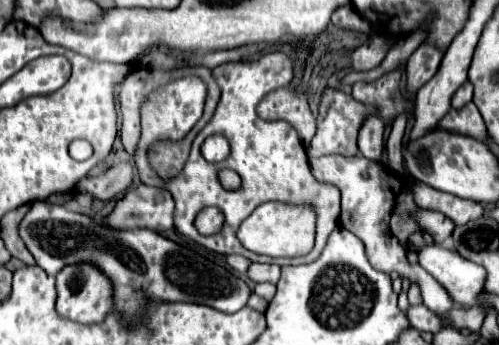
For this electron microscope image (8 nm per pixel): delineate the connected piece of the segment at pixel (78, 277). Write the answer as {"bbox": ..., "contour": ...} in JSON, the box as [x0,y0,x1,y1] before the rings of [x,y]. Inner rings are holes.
{"bbox":[56,263,112,323],"contour":[[[78,263],[78,265],[68,265],[62,267],[56,275],[56,289],[58,289],[58,301],[56,301],[56,311],[72,321],[80,323],[100,323],[112,309],[112,281],[98,269],[92,267],[90,263]]]}

